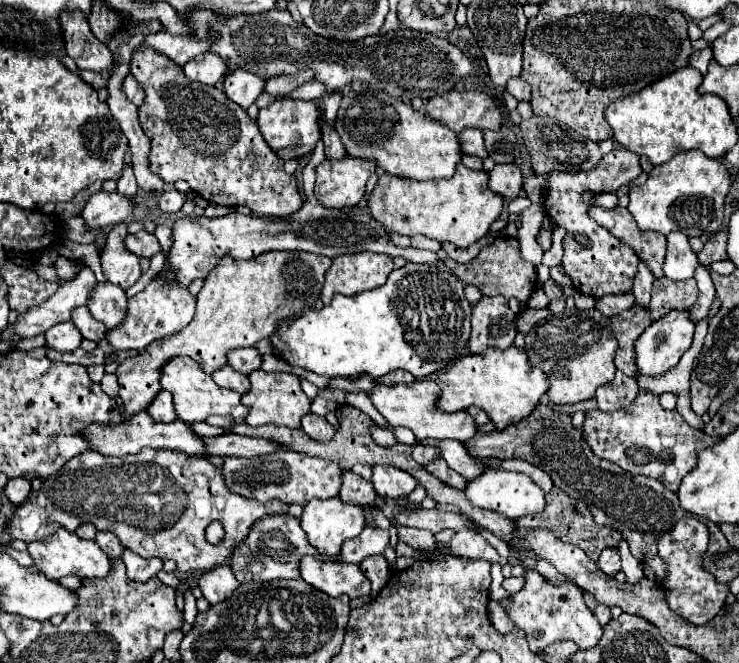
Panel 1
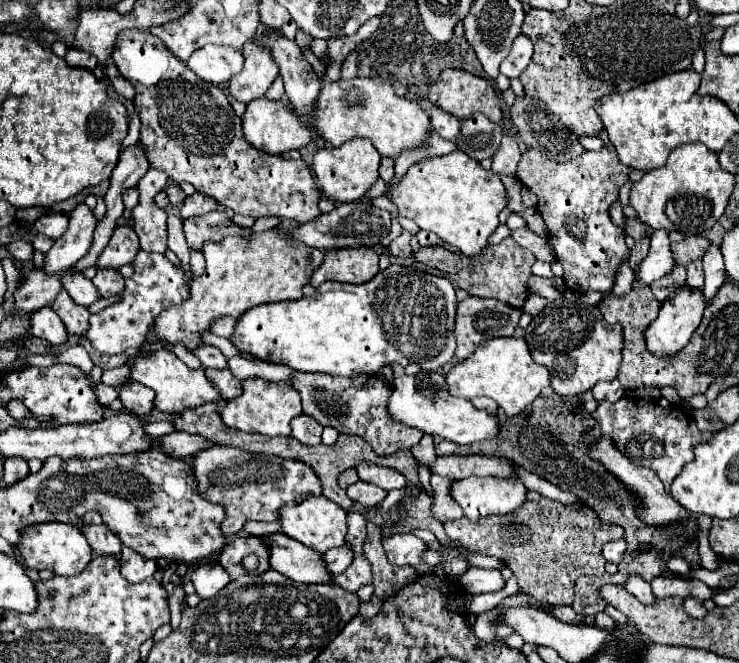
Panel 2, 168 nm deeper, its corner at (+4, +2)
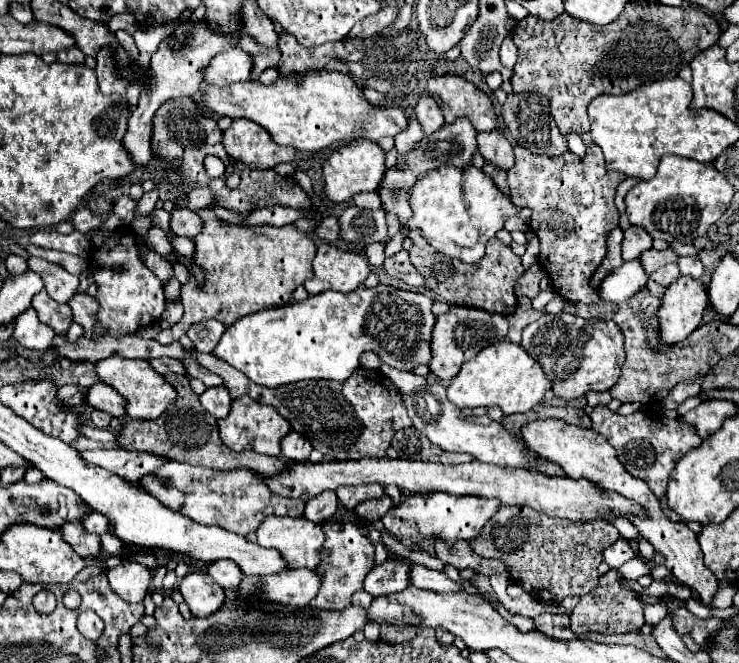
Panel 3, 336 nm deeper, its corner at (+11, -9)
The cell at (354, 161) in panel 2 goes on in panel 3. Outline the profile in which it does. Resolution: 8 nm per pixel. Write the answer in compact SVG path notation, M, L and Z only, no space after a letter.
M357 139L349 145L339 145L333 155L323 163L323 175L325 175L325 195L335 201L349 201L355 193L361 191L375 191L381 183L385 173L385 151L369 141L369 139Z

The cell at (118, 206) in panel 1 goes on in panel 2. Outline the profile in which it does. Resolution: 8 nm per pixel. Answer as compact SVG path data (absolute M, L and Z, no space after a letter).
M84 202L78 204L70 212L68 230L64 232L64 236L60 236L54 242L54 246L46 254L44 270L46 272L60 272L60 270L68 270L72 264L76 264L92 244L90 236L94 232L94 226L96 226L94 212Z

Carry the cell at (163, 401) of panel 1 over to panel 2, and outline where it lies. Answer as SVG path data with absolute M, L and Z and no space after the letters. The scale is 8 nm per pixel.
M130 382L128 386L120 388L122 406L140 418L148 416L154 410L154 398L156 398L156 392L152 392L152 388L144 384Z

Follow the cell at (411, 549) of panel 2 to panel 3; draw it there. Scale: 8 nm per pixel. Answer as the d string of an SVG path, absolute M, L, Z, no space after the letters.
M385 561L383 565L371 569L371 573L363 581L363 589L371 597L381 597L381 595L403 591L405 587L409 587L409 575L405 575L405 571L409 571L405 563Z

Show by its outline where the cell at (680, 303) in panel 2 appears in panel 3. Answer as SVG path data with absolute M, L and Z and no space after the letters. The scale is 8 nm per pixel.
M679 277L673 281L659 307L661 343L679 343L701 325L707 307L707 291L701 279Z

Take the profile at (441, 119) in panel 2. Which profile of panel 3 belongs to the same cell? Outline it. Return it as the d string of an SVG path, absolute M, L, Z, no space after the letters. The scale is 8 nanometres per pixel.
M427 93L419 95L417 105L415 105L415 115L417 115L417 119L419 119L419 123L421 123L423 131L425 131L425 135L431 135L433 131L437 131L437 129L445 123L445 121L443 121L441 107L439 107L437 101L435 101L431 95L427 95Z

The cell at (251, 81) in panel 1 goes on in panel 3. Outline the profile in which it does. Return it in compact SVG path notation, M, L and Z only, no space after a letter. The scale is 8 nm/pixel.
M243 35L243 37L241 37L239 47L241 47L243 51L247 51L247 53L253 57L255 69L253 69L251 79L257 79L257 77L259 77L259 73L261 73L263 69L271 67L271 65L273 65L273 67L277 67L279 59L281 59L281 51L279 51L277 47L273 47L273 51L271 51L269 47L261 47L261 45L251 37L251 35Z

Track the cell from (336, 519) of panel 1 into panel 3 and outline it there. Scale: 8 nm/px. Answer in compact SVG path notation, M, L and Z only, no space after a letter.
M269 517L265 523L259 525L257 529L257 543L267 549L277 549L289 569L315 569L321 555L325 535L321 531L321 525L311 523L305 517Z

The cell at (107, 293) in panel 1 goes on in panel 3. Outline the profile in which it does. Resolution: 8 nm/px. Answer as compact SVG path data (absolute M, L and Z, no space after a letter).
M27 257L27 265L29 265L29 271L35 271L37 275L41 275L51 299L59 303L67 303L73 297L73 293L77 293L79 277L67 273L63 267L53 265L41 257Z

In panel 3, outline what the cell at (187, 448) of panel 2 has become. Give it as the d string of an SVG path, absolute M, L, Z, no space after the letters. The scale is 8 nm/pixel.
M119 447L83 451L79 455L81 459L85 459L85 463L99 465L115 475L121 475L121 479L129 483L137 483L143 475L151 475L163 463L167 463L167 459L157 459L155 455L145 455L139 451L125 451Z

